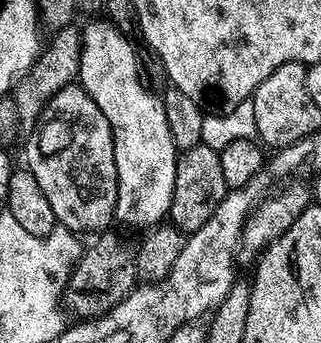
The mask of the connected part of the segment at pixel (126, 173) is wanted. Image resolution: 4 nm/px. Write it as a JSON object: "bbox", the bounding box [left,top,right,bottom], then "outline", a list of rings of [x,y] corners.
{"bbox":[78,19,178,231],"outline":[[[107,19],[89,21],[92,22],[82,29],[84,50],[80,60],[78,84],[81,89],[88,92],[90,99],[94,99],[94,103],[98,103],[102,115],[106,115],[112,128],[116,164],[115,220],[144,231],[161,224],[168,217],[168,208],[174,195],[174,171],[178,150],[174,139],[170,139],[170,126],[166,123],[163,100],[151,88],[146,87],[142,80],[142,65],[138,60],[138,53],[136,57],[135,47],[128,42],[131,40],[125,34],[118,32]]]}

